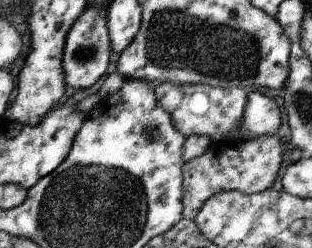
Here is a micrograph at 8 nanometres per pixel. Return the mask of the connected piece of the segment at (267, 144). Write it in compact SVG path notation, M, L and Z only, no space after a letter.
M263 135L249 140L225 140L211 144L203 156L185 164L184 216L194 219L201 212L207 200L221 191L240 190L245 194L262 193L273 186L283 164L279 135Z

